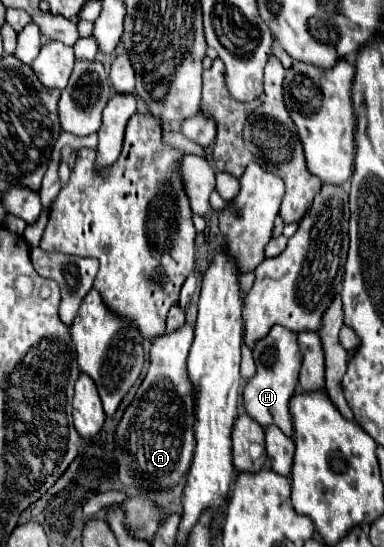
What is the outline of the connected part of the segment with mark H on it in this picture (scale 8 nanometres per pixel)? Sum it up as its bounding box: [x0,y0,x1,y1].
[243,326,301,436]

